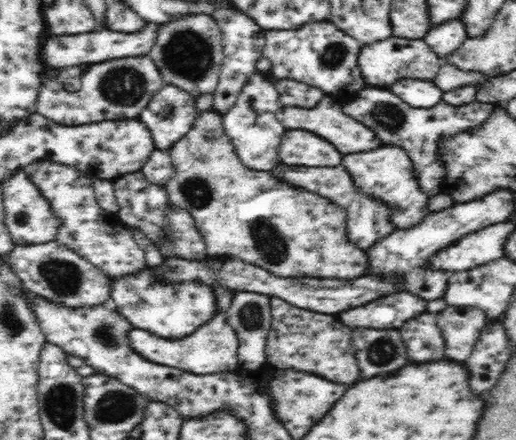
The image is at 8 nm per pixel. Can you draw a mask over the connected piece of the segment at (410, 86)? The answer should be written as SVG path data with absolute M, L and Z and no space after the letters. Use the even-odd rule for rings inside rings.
M400 79L388 89L367 85L366 88L357 91L356 99L344 107L344 113L352 115L354 119L362 121L364 126L372 129L372 132L380 138L381 145L404 148L412 160L412 168L420 188L430 197L442 191L447 173L438 153L440 139L458 135L468 129L476 129L476 125L482 125L492 115L492 109L495 107L484 103L482 105L468 103L462 107L452 107L440 101L442 101L442 90L438 89L435 83L418 81L418 79ZM416 107L428 107L428 109L416 109Z

